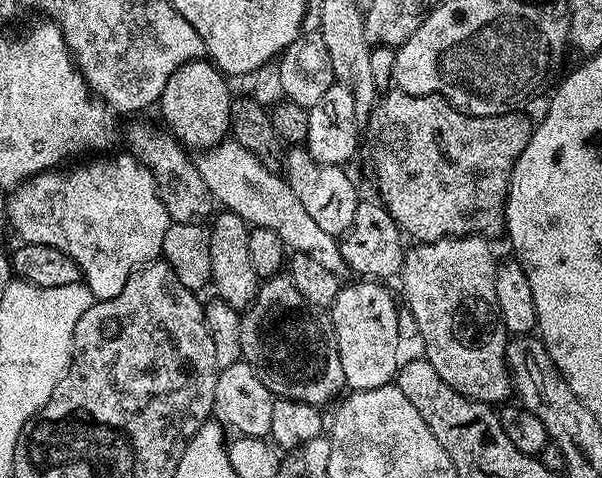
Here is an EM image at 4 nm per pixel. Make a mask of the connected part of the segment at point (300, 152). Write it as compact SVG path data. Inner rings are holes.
M306 147L288 148L282 158L281 173L293 195L297 195L298 201L305 207L305 212L336 239L342 238L353 227L353 219L361 200L361 194L355 190L347 171L337 165L317 163L317 159L309 155Z

